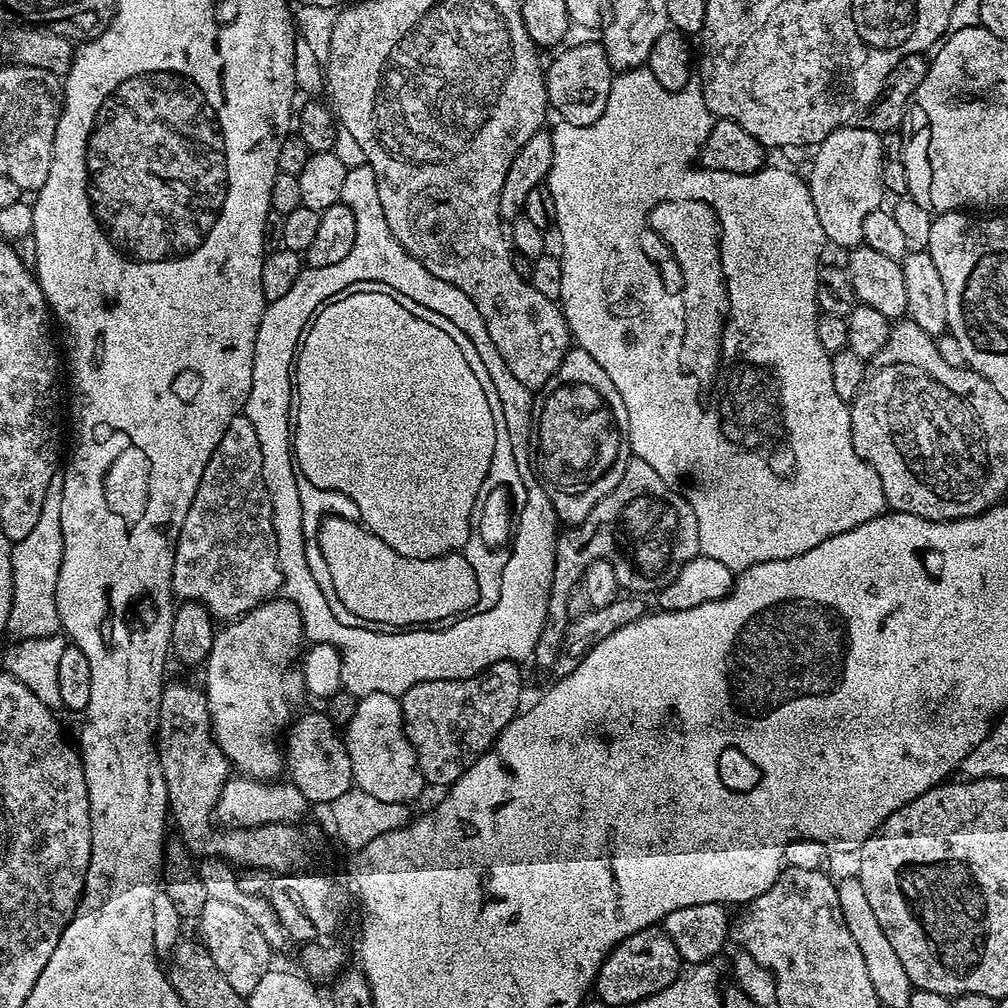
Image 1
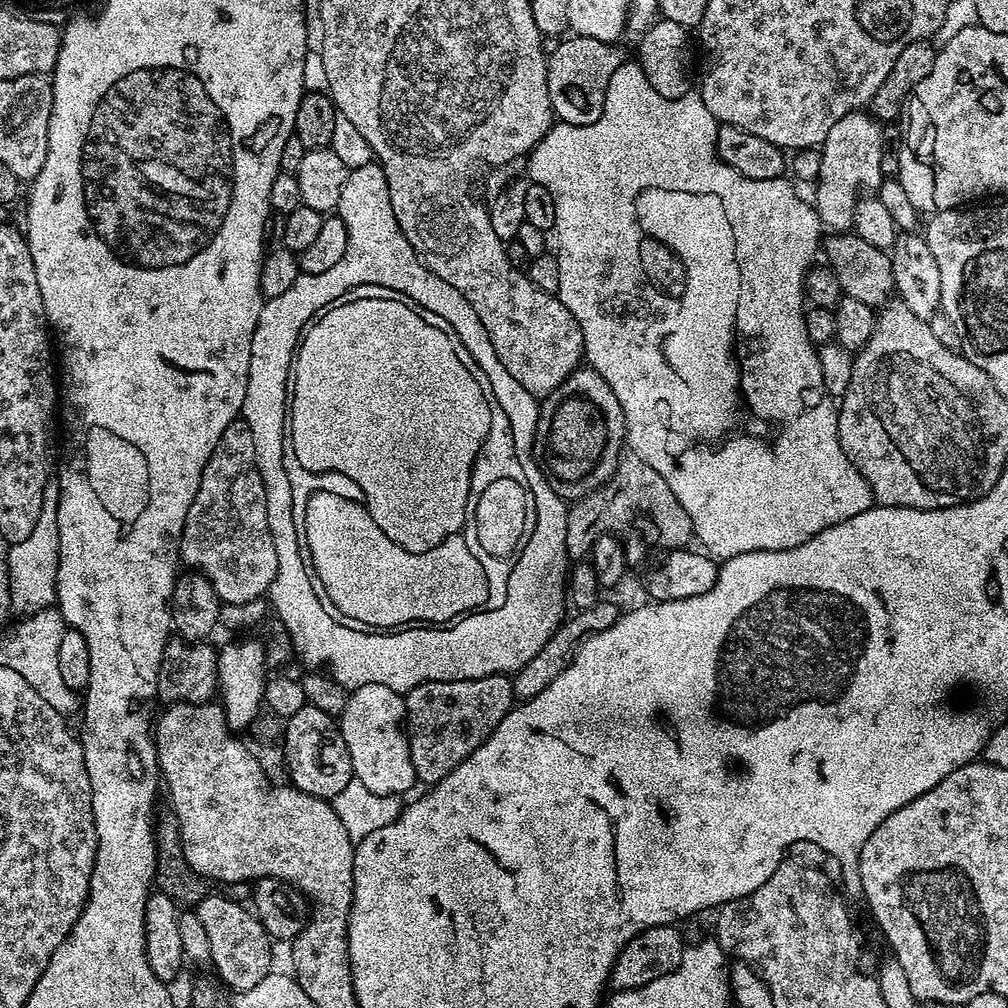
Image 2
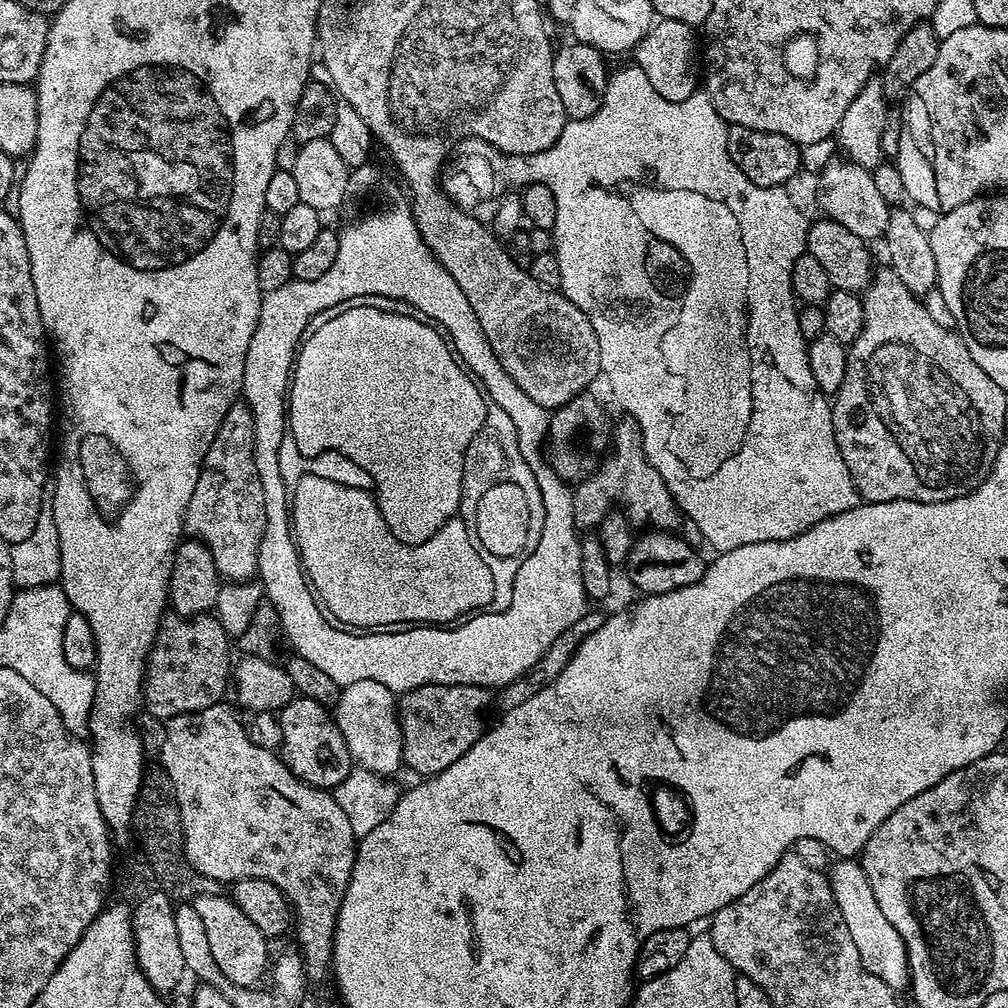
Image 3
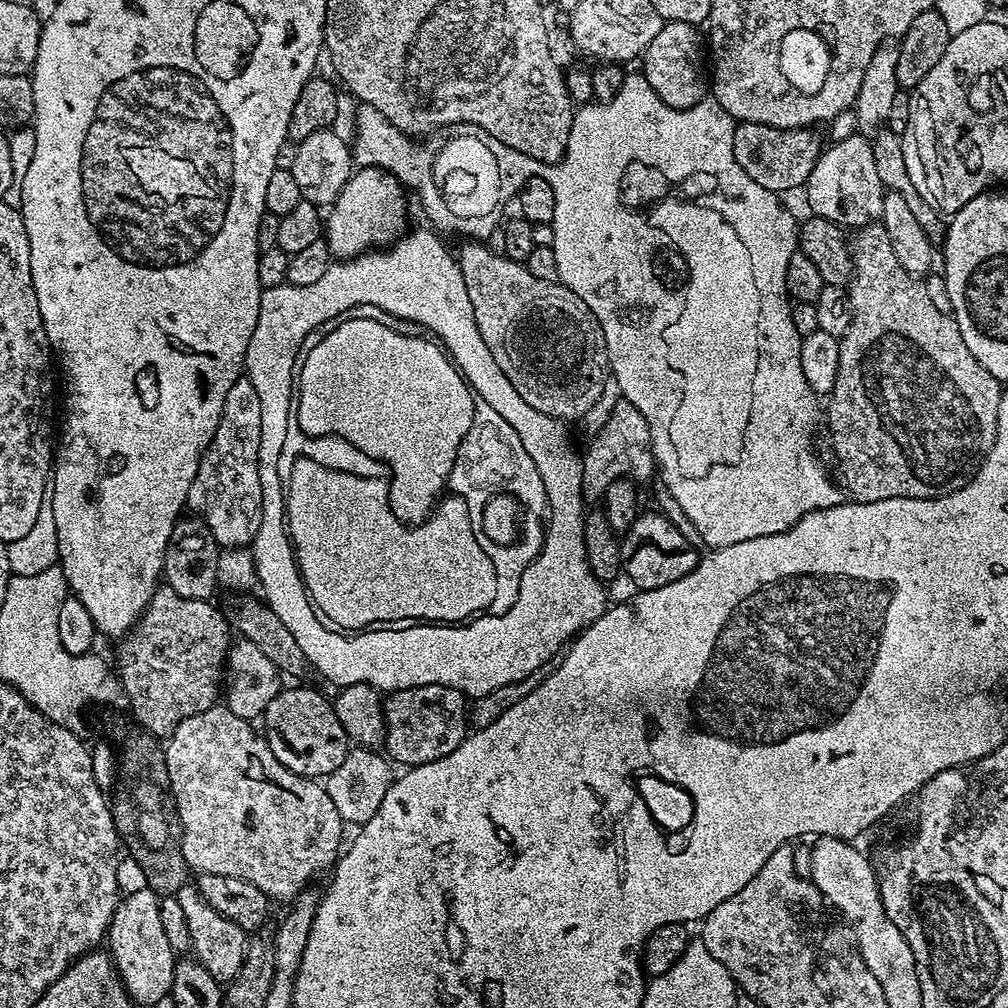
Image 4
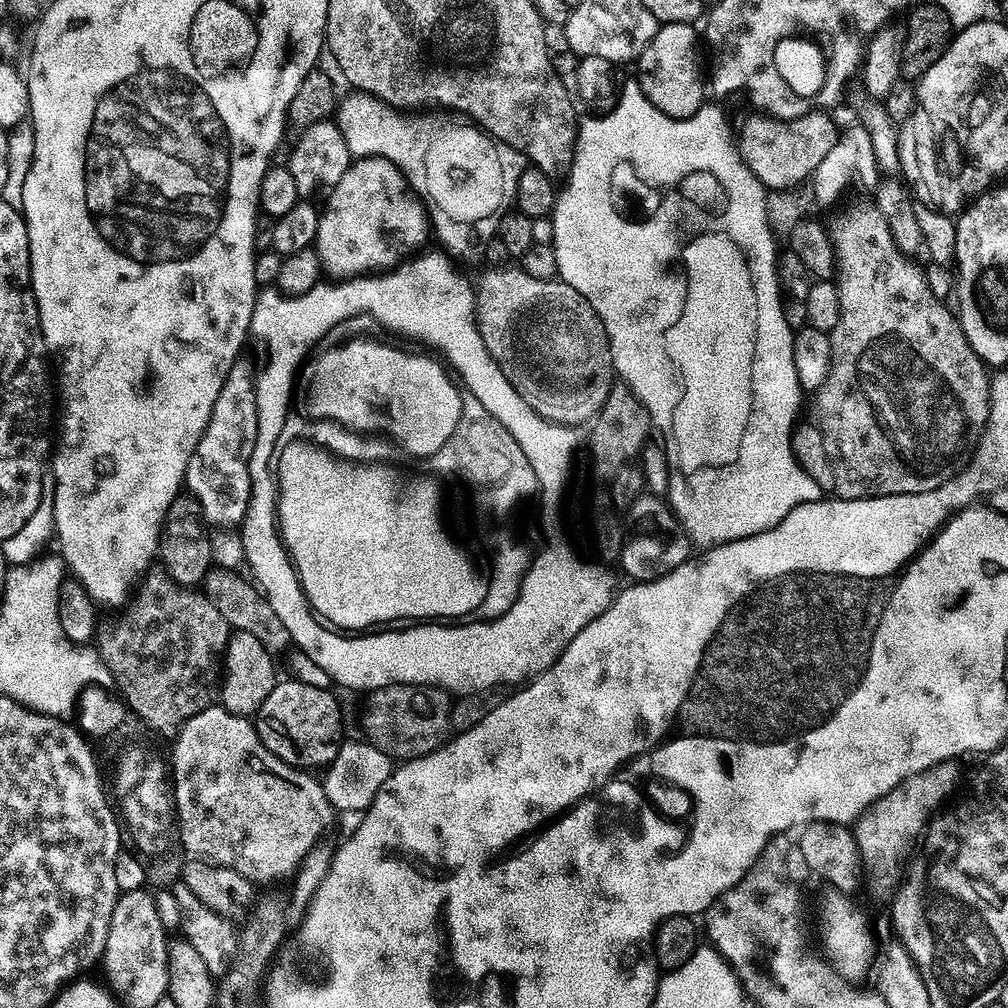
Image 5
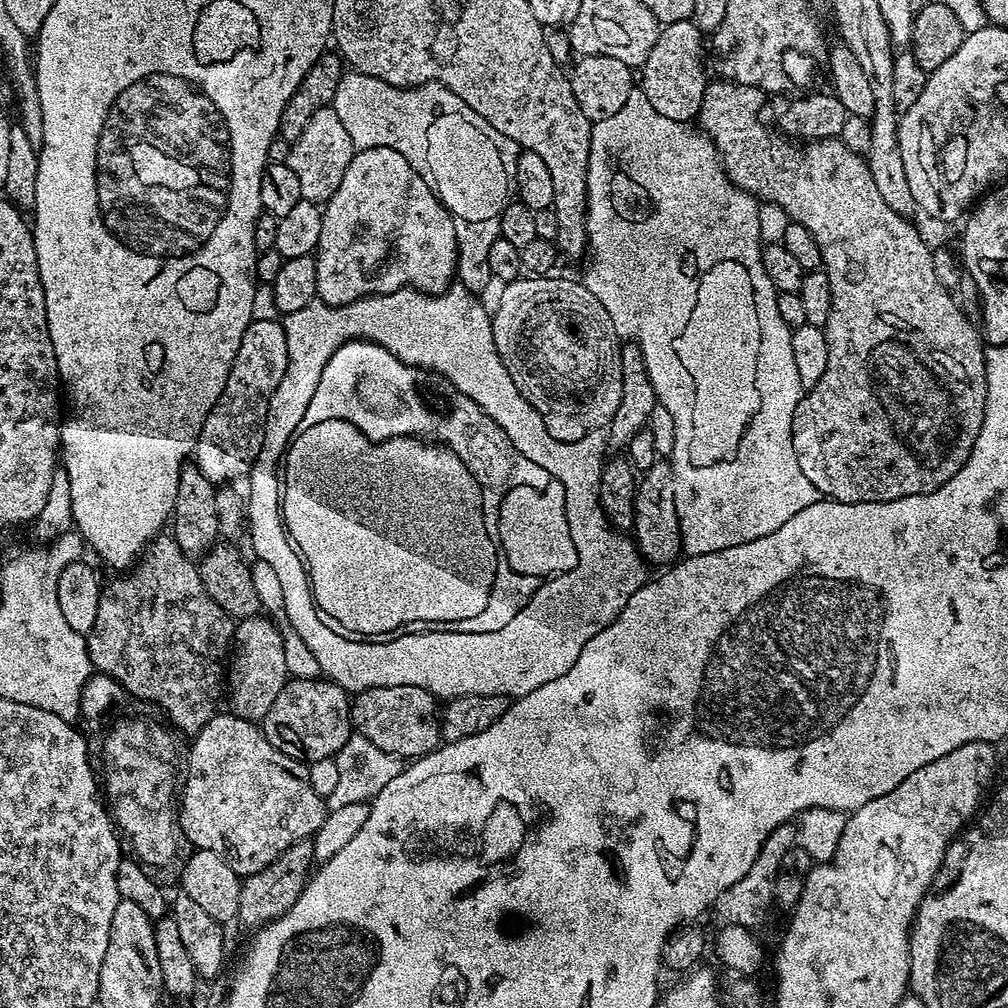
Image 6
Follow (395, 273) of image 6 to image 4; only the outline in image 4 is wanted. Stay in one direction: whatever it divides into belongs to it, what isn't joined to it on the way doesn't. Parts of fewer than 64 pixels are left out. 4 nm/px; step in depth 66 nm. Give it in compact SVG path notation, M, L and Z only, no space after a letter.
M357 167L326 212L322 240L327 244L329 253L343 262L365 255L371 244L395 244L405 235L407 228L404 227L408 224L408 204L404 195L404 185L385 168Z

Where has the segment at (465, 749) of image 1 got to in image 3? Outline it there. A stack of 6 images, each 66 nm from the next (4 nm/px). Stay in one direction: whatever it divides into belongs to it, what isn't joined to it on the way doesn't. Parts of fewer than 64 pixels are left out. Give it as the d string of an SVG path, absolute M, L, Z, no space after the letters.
M423 684L403 693L398 700L403 767L413 768L417 777L427 778L438 775L458 762L458 758L462 758L462 754L466 754L466 750L470 750L470 746L474 746L474 742L485 731L484 711L488 708L488 702L490 706L489 689L473 684Z

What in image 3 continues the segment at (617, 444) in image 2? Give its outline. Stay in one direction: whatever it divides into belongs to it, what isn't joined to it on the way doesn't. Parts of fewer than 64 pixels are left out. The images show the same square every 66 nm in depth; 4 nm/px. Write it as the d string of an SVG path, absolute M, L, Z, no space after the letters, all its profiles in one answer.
M589 394L575 396L551 413L552 421L546 424L546 459L553 471L565 482L579 482L597 467L598 456L592 452L605 453L612 442L613 421L608 421L608 412Z

